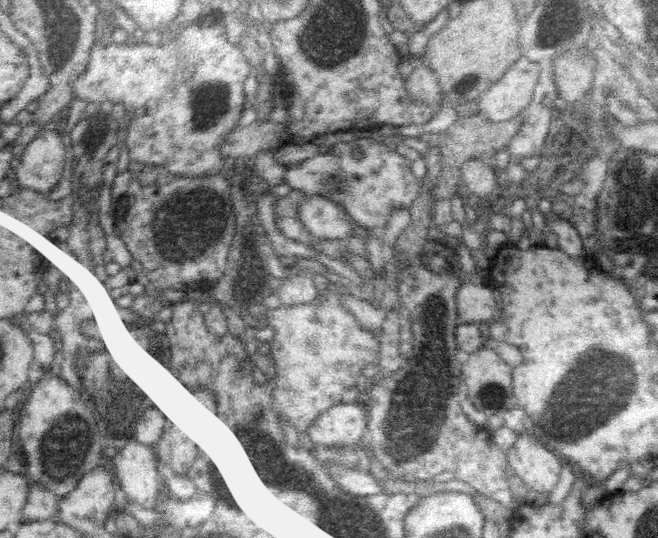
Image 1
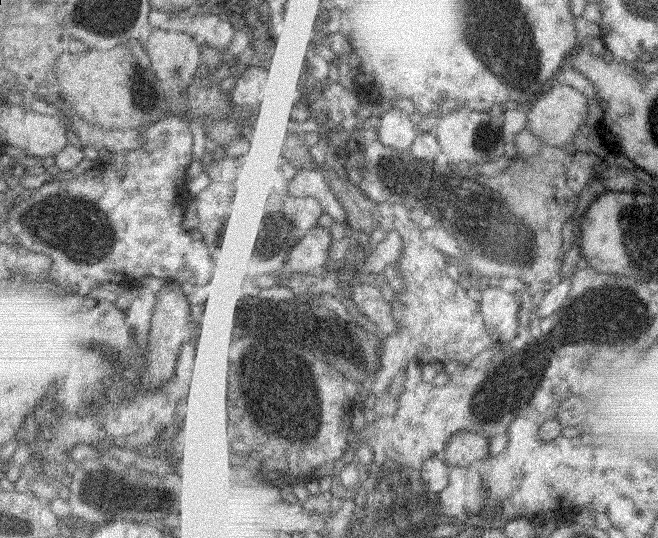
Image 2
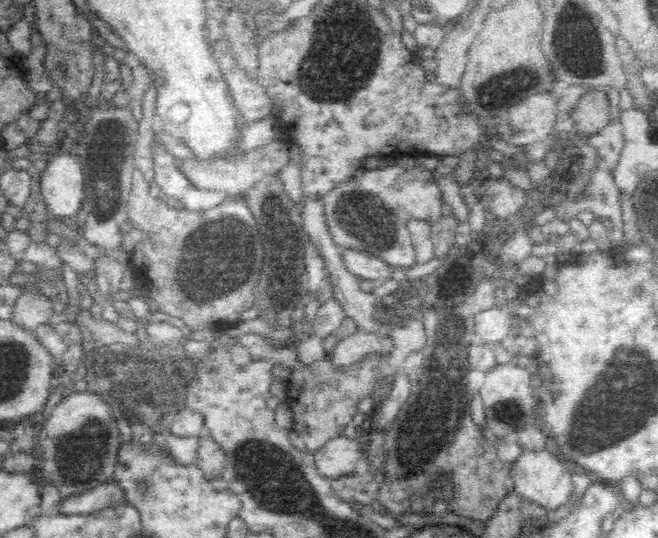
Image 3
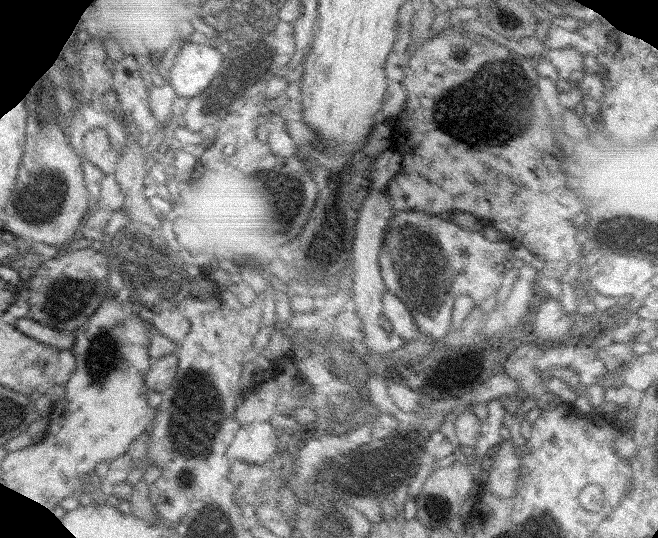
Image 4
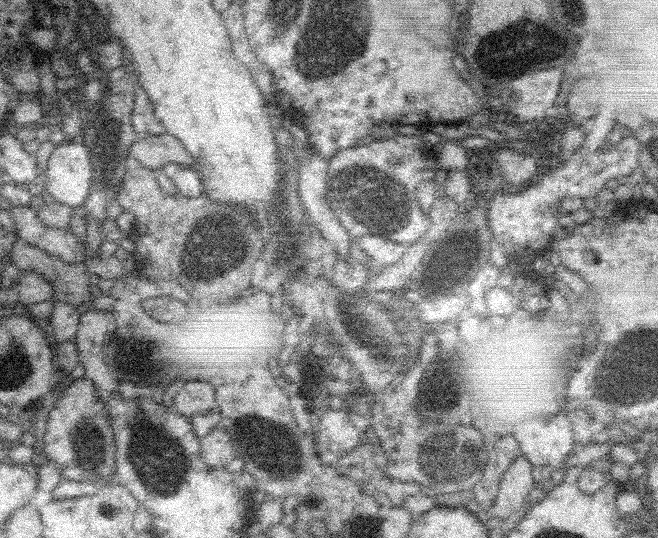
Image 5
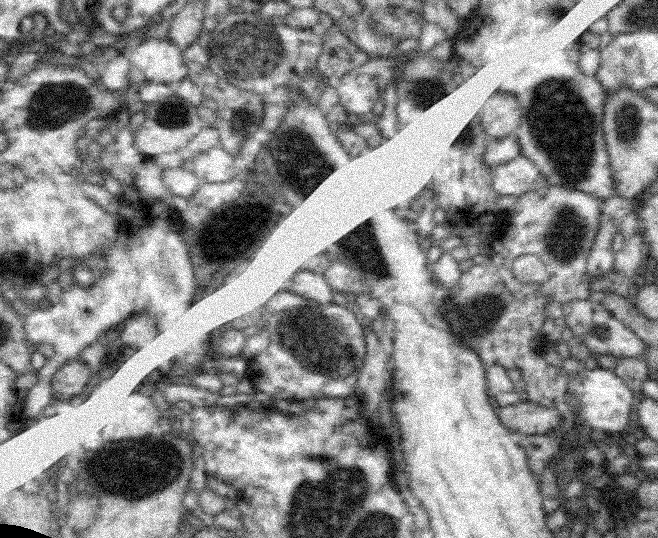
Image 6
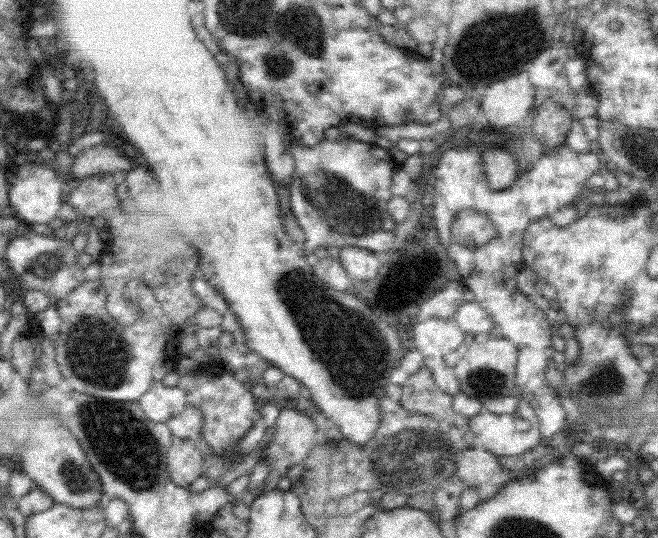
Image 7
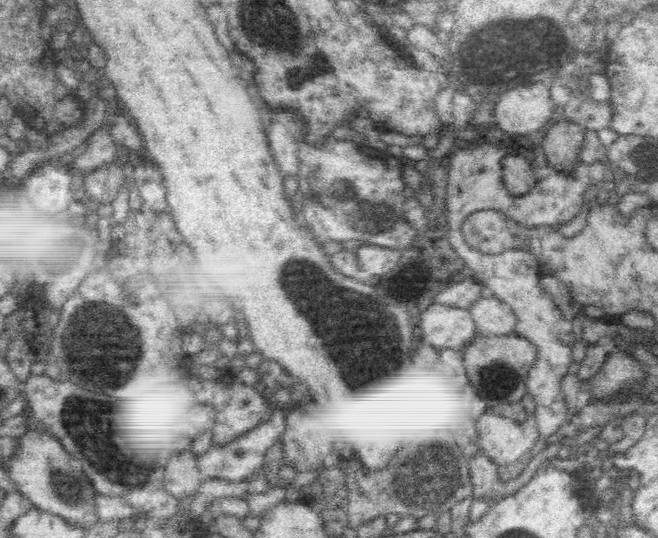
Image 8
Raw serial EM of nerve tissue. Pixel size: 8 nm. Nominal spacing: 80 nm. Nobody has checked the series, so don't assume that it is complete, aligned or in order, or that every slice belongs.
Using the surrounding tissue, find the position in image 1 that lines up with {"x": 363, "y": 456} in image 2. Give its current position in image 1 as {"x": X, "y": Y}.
{"x": 167, "y": 312}

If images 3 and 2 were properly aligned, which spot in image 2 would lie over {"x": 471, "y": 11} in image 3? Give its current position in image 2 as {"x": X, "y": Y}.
{"x": 52, "y": 112}

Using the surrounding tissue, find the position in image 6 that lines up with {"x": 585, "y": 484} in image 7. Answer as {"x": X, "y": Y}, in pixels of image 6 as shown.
{"x": 102, "y": 10}

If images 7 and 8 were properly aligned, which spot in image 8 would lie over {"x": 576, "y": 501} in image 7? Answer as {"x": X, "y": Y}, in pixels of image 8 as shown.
{"x": 558, "y": 511}

